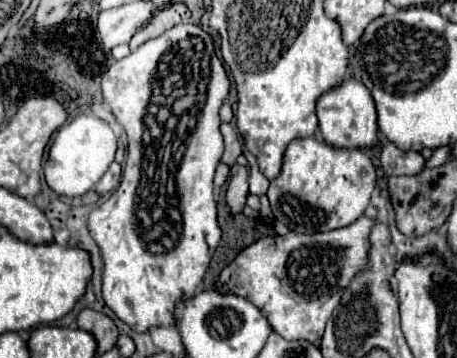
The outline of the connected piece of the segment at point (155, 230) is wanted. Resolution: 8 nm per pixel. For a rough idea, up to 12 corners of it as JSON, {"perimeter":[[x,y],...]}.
{"perimeter":[[178,24],[114,62],[104,302],[172,326],[208,270],[230,80]]}

